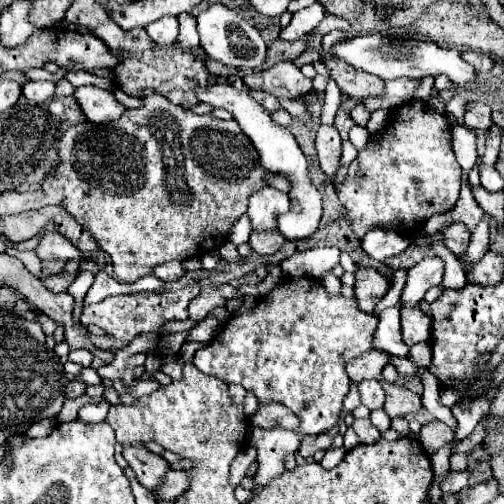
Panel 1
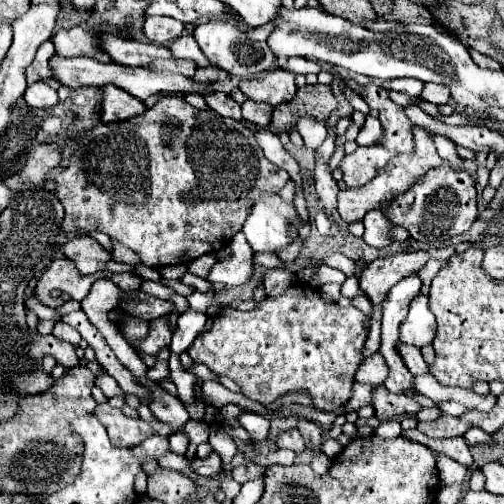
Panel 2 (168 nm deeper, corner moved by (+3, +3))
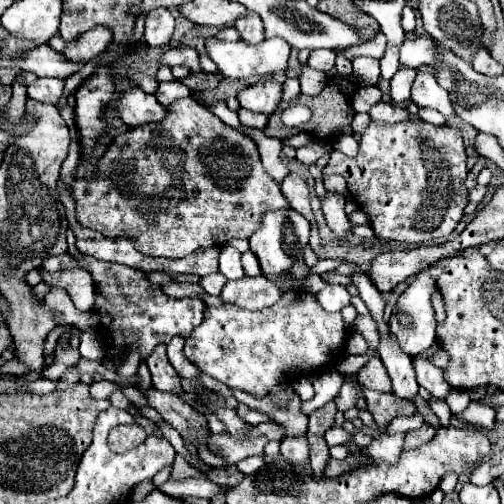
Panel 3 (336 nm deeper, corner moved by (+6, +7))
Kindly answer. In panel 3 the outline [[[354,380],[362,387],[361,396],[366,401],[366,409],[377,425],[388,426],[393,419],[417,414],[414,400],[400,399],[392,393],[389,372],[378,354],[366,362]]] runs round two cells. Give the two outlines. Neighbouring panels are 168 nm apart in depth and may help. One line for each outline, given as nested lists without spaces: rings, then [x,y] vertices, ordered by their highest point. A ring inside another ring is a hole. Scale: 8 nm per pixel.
[[[375,354],[371,360],[366,362],[366,365],[356,373],[354,380],[364,389],[383,393],[392,392],[392,381],[389,372],[387,372],[385,364],[378,357],[378,354]]]
[[[362,388],[361,396],[366,401],[367,411],[380,426],[388,426],[398,417],[413,417],[417,414],[414,400],[400,399],[392,392],[383,393]]]

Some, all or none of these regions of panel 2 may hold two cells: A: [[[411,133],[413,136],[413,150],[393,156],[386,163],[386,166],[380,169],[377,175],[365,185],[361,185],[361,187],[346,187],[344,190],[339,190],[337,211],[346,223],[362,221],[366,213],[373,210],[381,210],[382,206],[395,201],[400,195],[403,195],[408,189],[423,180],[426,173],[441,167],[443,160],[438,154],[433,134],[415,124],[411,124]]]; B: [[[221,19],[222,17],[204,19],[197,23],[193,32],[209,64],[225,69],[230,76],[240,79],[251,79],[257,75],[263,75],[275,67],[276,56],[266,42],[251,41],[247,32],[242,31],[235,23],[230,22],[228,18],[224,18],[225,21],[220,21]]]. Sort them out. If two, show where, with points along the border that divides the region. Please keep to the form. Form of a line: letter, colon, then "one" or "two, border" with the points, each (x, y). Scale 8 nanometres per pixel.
A: one
B: one

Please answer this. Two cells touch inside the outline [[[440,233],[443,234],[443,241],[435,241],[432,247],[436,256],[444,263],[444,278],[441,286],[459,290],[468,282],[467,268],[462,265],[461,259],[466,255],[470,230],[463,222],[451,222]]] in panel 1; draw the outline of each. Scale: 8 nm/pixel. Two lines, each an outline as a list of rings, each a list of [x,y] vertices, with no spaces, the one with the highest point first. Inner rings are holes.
[[[451,222],[440,233],[443,234],[444,247],[448,248],[457,258],[462,259],[466,255],[470,241],[470,230],[467,226],[463,222]]]
[[[435,241],[432,244],[436,256],[444,263],[444,278],[441,282],[443,288],[459,290],[467,284],[467,268],[462,265],[461,259],[457,258],[448,248],[444,247],[442,241]]]

